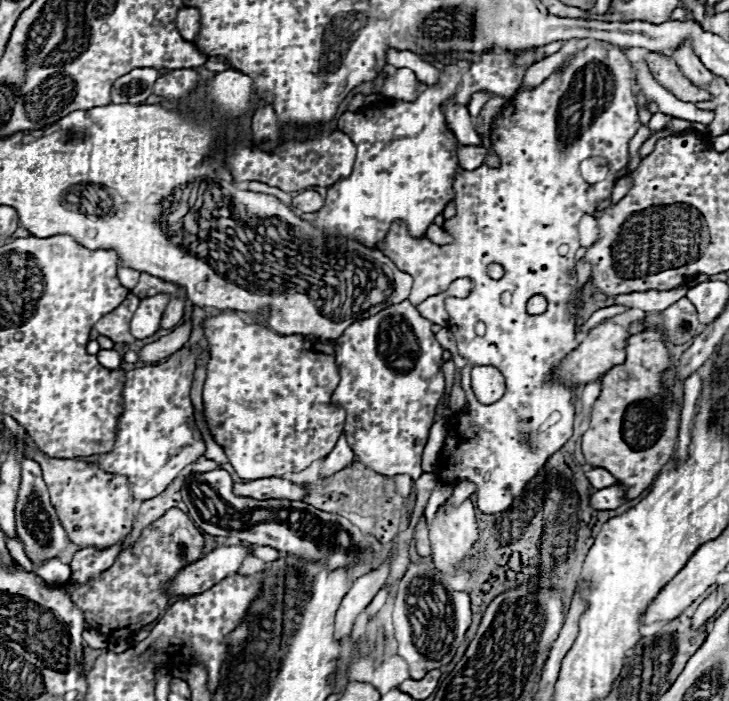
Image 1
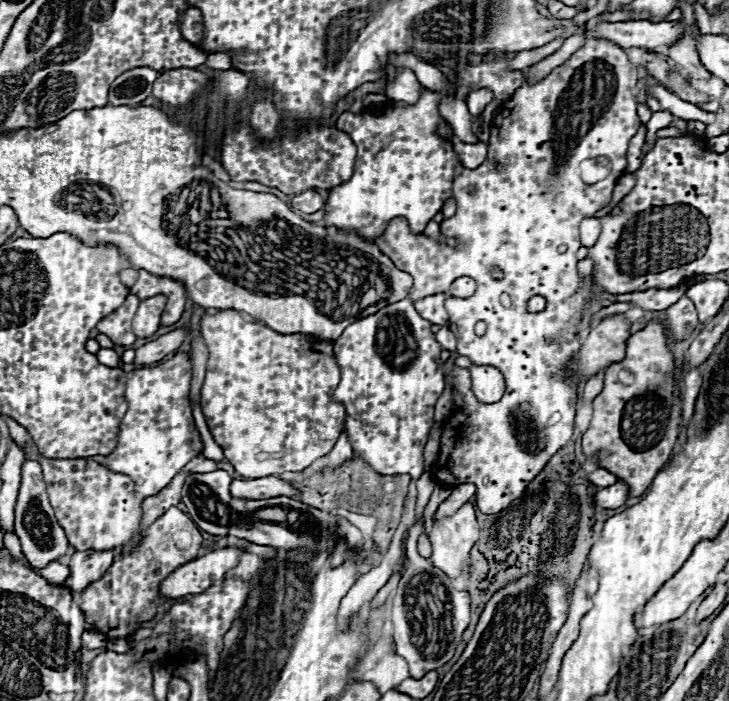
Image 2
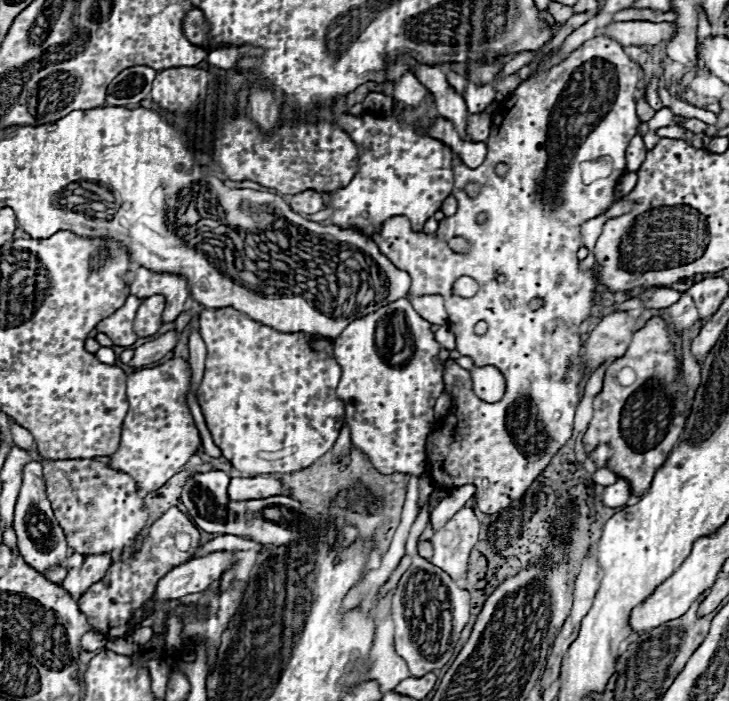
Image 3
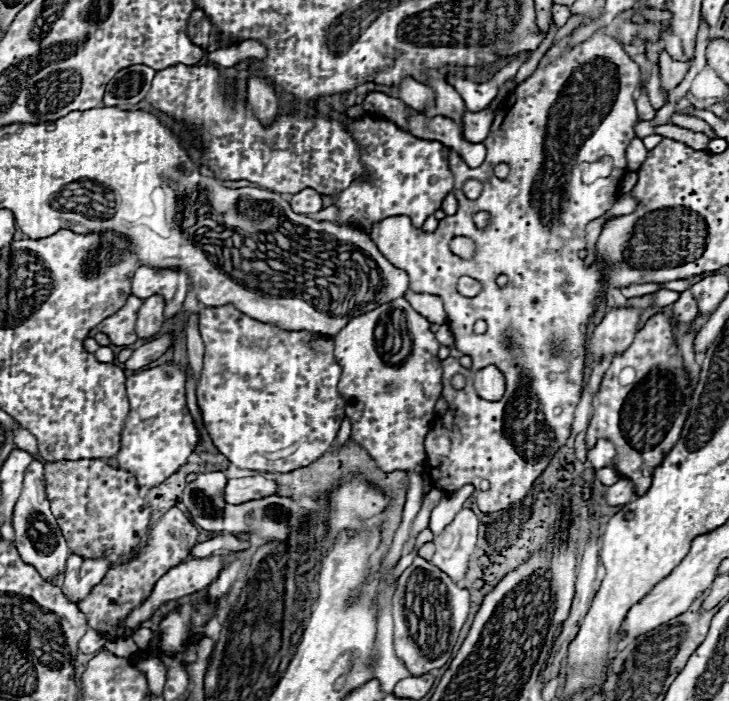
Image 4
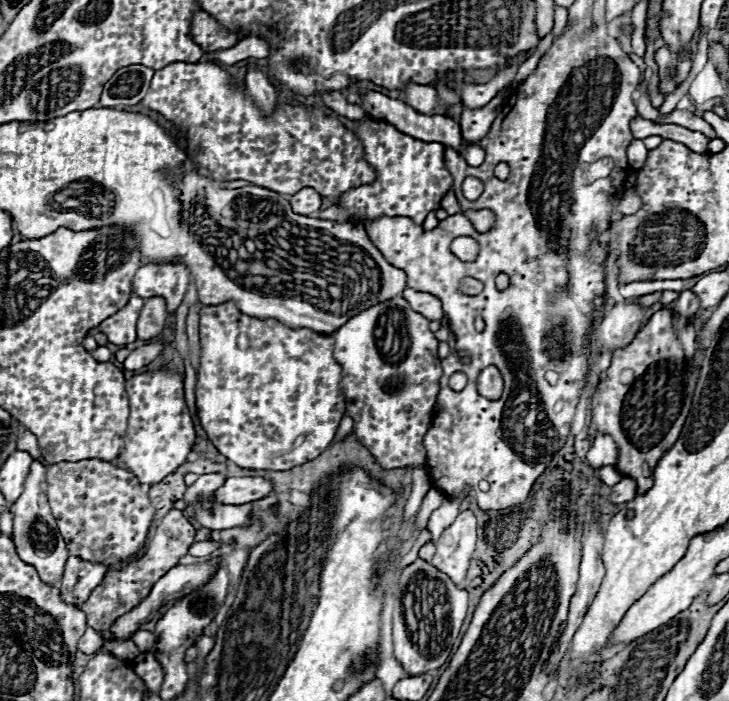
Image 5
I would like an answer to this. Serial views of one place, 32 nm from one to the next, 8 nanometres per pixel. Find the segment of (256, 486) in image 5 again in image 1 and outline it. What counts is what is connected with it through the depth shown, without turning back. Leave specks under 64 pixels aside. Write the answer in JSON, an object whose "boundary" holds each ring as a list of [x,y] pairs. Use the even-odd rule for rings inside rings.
{"boundary":[[[262,478],[250,482],[236,482],[234,492],[238,496],[250,496],[256,500],[304,500],[308,490],[304,484],[296,484],[284,478]]]}

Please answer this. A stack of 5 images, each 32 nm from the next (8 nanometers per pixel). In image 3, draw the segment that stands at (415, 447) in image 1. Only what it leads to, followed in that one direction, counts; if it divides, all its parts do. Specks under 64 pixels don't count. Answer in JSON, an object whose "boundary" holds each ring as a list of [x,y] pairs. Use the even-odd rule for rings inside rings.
{"boundary":[[[400,298],[382,306],[364,318],[354,320],[334,340],[334,356],[342,368],[336,396],[346,404],[346,424],[350,428],[352,446],[360,448],[378,472],[420,476],[426,470],[424,446],[434,426],[434,402],[444,392],[444,366],[438,358],[440,344],[434,340],[430,322],[420,318],[408,298]]]}

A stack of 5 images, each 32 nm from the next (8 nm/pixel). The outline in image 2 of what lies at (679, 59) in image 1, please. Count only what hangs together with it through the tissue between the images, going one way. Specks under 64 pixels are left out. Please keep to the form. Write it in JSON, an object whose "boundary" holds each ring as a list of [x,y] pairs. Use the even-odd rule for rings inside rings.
{"boundary":[[[690,34],[682,36],[670,50],[668,58],[672,58],[680,68],[684,76],[690,76],[692,80],[710,80],[712,74],[700,64],[700,58],[696,54],[694,38]]]}

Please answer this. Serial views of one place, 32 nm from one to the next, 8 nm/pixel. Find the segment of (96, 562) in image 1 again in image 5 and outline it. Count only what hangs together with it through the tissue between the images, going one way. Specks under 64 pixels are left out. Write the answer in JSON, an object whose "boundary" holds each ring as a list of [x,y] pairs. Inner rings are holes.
{"boundary":[[[70,556],[64,568],[60,592],[64,602],[80,606],[96,588],[104,574],[108,572],[108,564],[92,564],[88,560],[80,560],[78,556]]]}

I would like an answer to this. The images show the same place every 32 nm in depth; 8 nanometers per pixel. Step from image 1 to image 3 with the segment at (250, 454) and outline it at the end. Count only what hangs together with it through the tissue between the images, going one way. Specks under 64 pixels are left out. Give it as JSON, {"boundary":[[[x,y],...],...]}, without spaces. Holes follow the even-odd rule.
{"boundary":[[[216,308],[216,310],[202,310],[200,314],[200,334],[206,342],[208,356],[206,356],[206,370],[202,384],[198,388],[198,402],[202,408],[202,414],[206,418],[206,426],[214,438],[214,442],[220,446],[224,458],[232,462],[232,466],[248,476],[262,476],[262,474],[286,474],[286,472],[296,472],[302,468],[308,468],[314,460],[330,452],[330,448],[336,442],[336,436],[340,434],[340,428],[344,424],[344,402],[336,398],[336,384],[340,382],[340,366],[336,364],[332,356],[332,340],[318,338],[314,334],[298,332],[298,334],[284,334],[278,332],[266,324],[260,324],[256,320],[246,318],[242,312],[234,308]]]}

